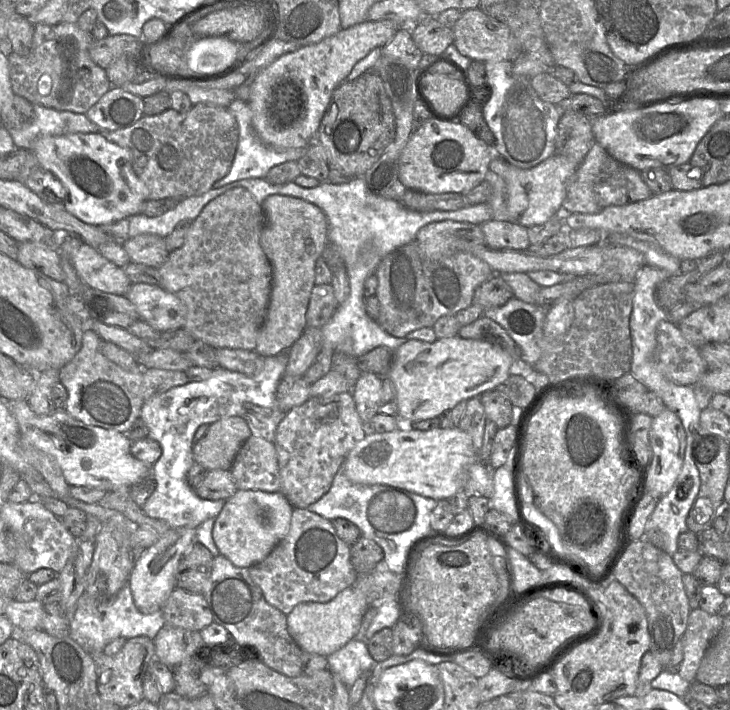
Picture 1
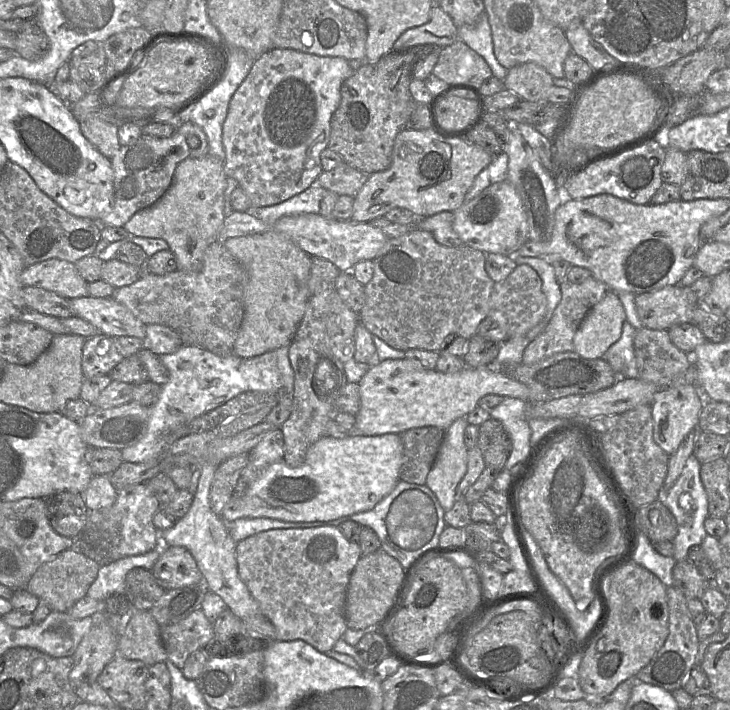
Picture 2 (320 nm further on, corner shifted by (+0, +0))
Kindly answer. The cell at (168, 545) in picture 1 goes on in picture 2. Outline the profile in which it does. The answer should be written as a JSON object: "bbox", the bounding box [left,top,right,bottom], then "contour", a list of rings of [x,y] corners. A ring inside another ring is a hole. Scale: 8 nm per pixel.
{"bbox":[221,434,403,523],"contour":[[[352,434],[342,439],[323,436],[308,448],[301,466],[290,467],[283,460],[268,466],[245,492],[232,496],[221,518],[226,523],[240,518],[314,522],[370,511],[400,480],[402,459],[403,443],[399,434]]]}

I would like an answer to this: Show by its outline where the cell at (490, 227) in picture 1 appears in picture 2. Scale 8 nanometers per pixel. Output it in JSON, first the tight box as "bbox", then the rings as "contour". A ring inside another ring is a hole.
{"bbox":[488,264,547,338],"contour":[[[520,264],[509,276],[495,282],[489,301],[488,317],[494,319],[509,334],[509,338],[525,335],[545,316],[547,299],[542,291],[542,280],[529,265]]]}

